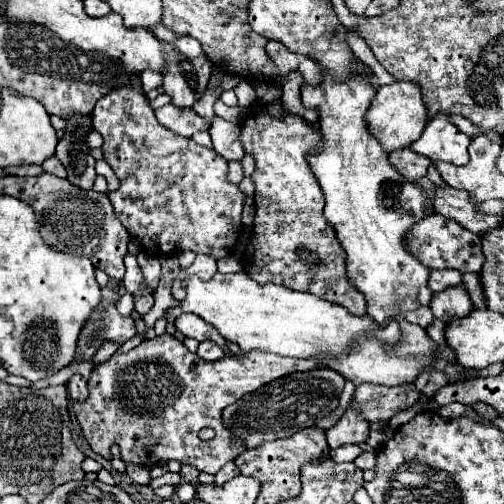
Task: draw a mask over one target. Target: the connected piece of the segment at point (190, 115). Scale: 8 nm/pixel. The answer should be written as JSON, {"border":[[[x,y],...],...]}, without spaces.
{"border":[[[167,104],[167,106],[159,108],[159,110],[155,110],[155,114],[157,114],[157,120],[165,128],[173,130],[179,136],[187,136],[189,138],[195,132],[209,128],[207,122],[201,116],[197,116],[193,110],[189,110],[189,108],[181,110],[181,108],[175,108],[173,104]]]}

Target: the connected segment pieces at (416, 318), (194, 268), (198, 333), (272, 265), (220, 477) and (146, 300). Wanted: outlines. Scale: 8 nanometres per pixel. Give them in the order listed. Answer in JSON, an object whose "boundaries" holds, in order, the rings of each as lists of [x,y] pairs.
{"boundaries":[[[[419,306],[417,310],[411,310],[411,312],[399,312],[399,318],[405,318],[407,322],[419,324],[421,328],[429,328],[433,324],[433,320],[435,320],[429,306]]],[[[197,254],[195,262],[187,268],[187,272],[199,276],[201,280],[209,280],[209,278],[217,272],[217,264],[215,264],[215,260],[213,260],[211,256],[207,256],[207,254]]],[[[181,314],[177,316],[175,320],[175,328],[187,336],[187,338],[195,338],[197,342],[203,342],[203,340],[213,340],[215,344],[219,344],[221,348],[227,348],[227,342],[223,340],[223,336],[211,326],[207,324],[203,318],[199,318],[197,314]]],[[[281,102],[255,106],[249,110],[249,116],[241,124],[241,142],[245,152],[253,152],[255,156],[255,226],[253,238],[247,246],[243,268],[255,282],[279,282],[289,290],[311,292],[319,298],[345,306],[351,314],[365,316],[367,304],[359,290],[355,290],[345,274],[345,250],[337,240],[335,230],[324,216],[325,196],[319,188],[315,174],[311,174],[311,166],[307,162],[307,154],[313,148],[321,148],[321,132],[309,126],[303,118],[293,116],[283,110]]],[[[227,462],[217,474],[215,474],[215,484],[219,484],[219,486],[223,486],[225,482],[229,482],[231,478],[235,478],[239,474],[239,470],[237,470],[237,466],[233,464],[233,462]]],[[[133,294],[135,296],[135,310],[139,314],[147,314],[153,306],[153,294]]]]}

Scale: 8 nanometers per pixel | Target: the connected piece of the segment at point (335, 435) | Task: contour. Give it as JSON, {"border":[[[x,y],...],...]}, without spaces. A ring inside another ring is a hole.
{"border":[[[351,406],[343,412],[335,426],[325,430],[325,436],[331,448],[339,448],[343,444],[361,444],[369,436],[369,422],[361,416],[359,408]]]}

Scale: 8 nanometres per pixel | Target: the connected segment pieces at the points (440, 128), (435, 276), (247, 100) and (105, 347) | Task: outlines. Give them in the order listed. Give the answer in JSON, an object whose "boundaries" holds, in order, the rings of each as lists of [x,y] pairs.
{"boundaries":[[[[435,114],[429,120],[419,140],[411,142],[411,150],[435,160],[445,160],[455,166],[463,166],[469,160],[467,146],[471,138],[463,134],[447,114]]],[[[433,270],[429,276],[429,286],[433,292],[441,292],[461,284],[463,284],[463,274],[459,270]]],[[[241,80],[237,86],[235,86],[235,94],[239,98],[239,106],[251,106],[255,100],[257,100],[257,94],[255,94],[255,88],[251,82],[247,80]]],[[[106,342],[104,343],[96,354],[93,356],[93,363],[98,365],[101,361],[107,361],[119,348],[119,344],[115,344],[115,342]]]]}

